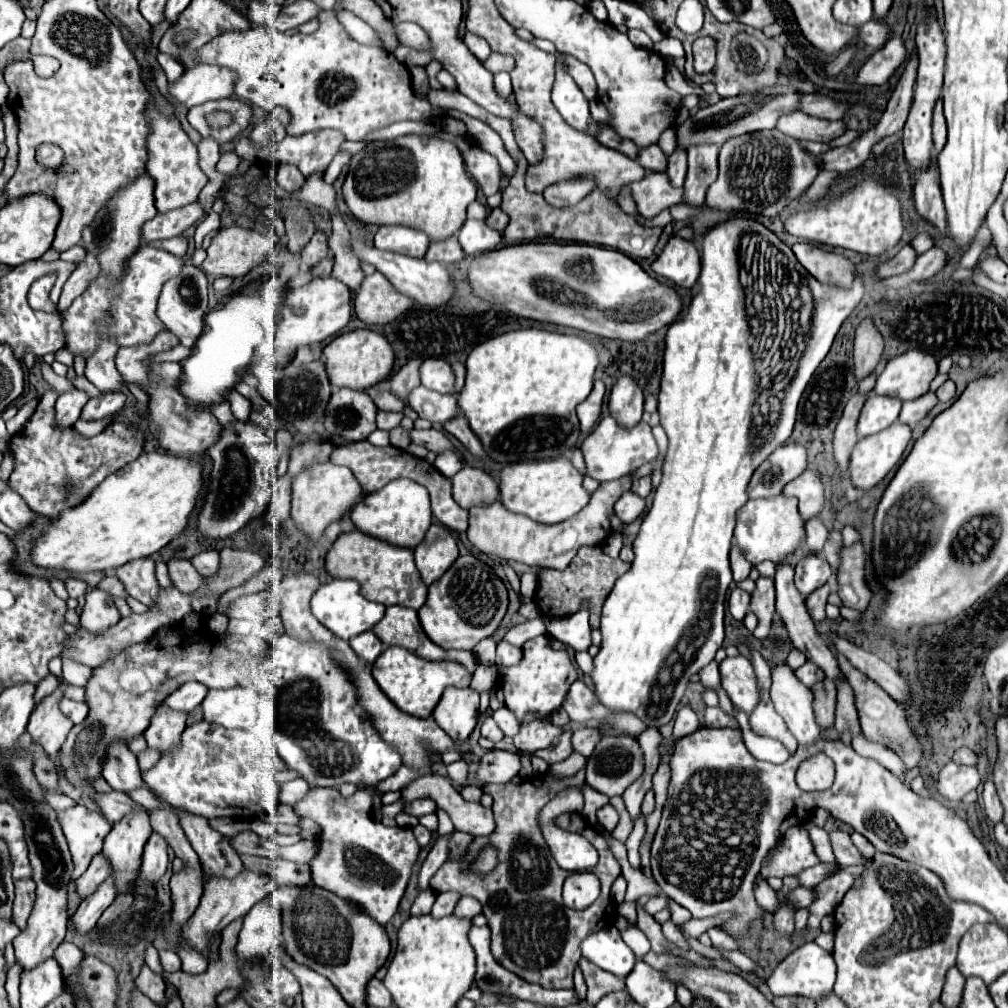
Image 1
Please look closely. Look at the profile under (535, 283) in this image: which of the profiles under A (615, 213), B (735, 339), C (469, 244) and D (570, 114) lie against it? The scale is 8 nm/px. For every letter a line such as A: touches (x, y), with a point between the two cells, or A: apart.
A: touches (575, 242)
B: touches (675, 320)
C: touches (485, 252)
D: apart

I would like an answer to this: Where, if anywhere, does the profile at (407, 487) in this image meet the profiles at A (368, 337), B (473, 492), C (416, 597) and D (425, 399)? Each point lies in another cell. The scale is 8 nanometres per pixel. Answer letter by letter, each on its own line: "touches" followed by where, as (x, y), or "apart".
A: apart
B: apart
C: touches (382, 539)
D: apart

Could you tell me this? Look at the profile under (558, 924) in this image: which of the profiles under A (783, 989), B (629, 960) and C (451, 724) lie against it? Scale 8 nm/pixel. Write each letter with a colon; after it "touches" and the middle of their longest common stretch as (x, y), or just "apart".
A: apart
B: touches (592, 933)
C: apart

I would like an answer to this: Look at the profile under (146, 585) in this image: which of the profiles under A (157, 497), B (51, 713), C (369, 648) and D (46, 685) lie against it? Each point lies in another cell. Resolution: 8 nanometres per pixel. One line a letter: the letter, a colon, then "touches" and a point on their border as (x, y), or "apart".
A: touches (129, 561)
B: apart
C: apart
D: apart

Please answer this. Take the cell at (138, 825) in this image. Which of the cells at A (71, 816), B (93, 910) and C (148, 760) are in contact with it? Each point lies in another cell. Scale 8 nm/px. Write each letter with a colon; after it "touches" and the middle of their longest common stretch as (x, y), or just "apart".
A: touches (105, 838)
B: touches (115, 885)
C: apart

